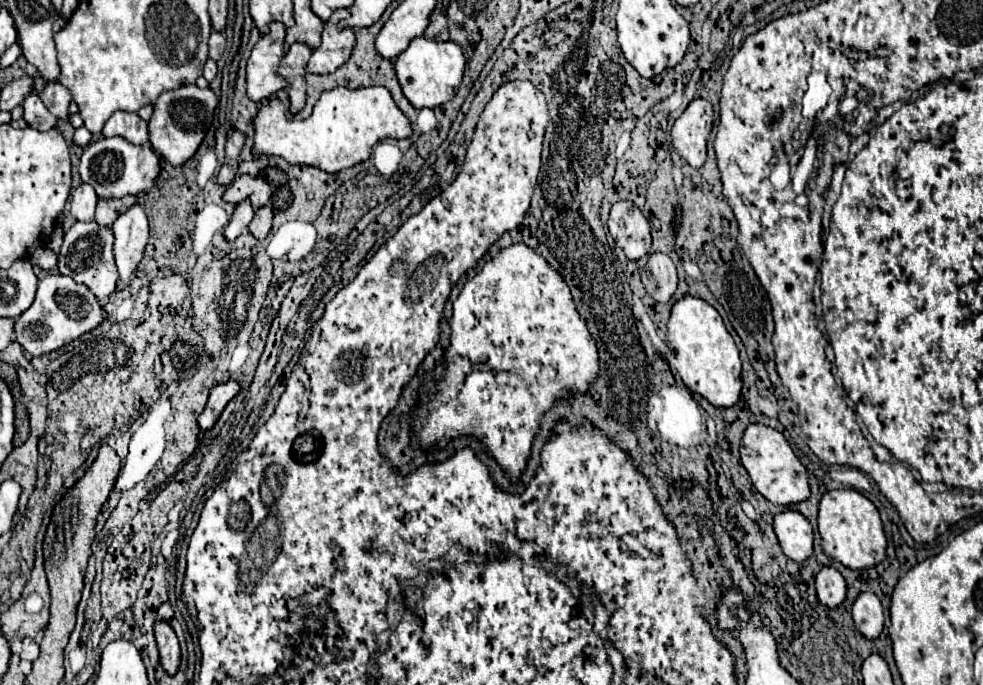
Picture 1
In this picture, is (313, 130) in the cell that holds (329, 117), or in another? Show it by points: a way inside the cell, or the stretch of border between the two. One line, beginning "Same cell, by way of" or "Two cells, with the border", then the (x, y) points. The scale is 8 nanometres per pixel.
Same cell, by way of (321, 125)

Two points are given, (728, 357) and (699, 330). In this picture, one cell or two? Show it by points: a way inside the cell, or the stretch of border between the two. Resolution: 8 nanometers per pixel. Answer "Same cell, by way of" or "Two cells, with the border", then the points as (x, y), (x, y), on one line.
Same cell, by way of (707, 352)

